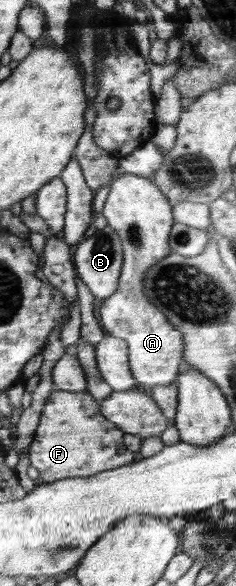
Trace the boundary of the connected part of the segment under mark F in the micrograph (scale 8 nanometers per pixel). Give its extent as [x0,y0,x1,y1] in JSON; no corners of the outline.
[28,389,136,483]

